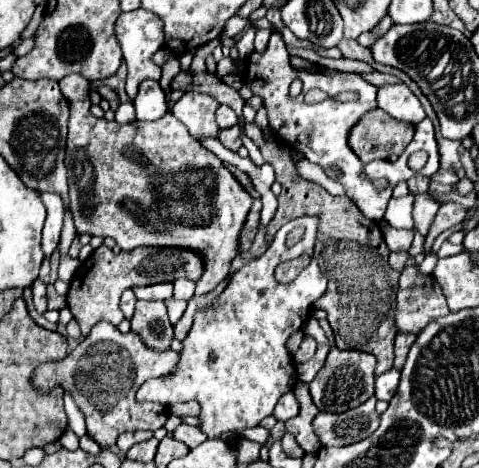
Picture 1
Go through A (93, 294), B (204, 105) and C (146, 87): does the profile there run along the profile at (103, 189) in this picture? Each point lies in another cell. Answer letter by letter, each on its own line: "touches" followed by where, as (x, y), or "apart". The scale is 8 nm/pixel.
A: touches (174, 246)
B: touches (184, 126)
C: touches (153, 120)

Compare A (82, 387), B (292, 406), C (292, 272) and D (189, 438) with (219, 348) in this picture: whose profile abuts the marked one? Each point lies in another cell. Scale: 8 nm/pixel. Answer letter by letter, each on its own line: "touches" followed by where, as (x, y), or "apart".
A: touches (153, 378)
B: touches (278, 400)
C: touches (292, 279)
D: touches (202, 432)

